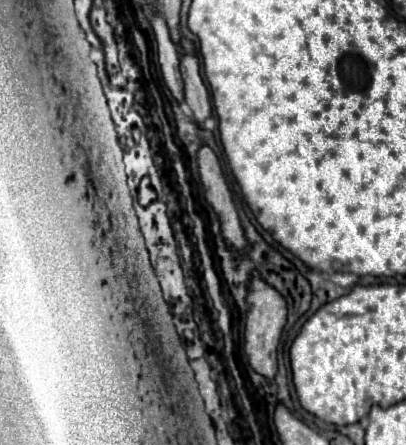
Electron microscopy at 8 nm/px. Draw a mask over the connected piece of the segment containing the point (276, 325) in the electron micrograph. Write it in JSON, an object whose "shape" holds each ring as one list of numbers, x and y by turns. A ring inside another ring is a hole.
{"shape":[[254,274,252,278,252,286,250,286,250,292,248,292,248,304,252,306,250,312,248,312,248,320,246,320,246,356,248,356,248,362,250,366,260,374,264,376,266,380,274,380,276,376,276,348,278,348,278,342,280,342,280,336,282,336,282,328,286,324,286,302,284,298,274,290,270,288,264,280,260,280,258,274]]}

